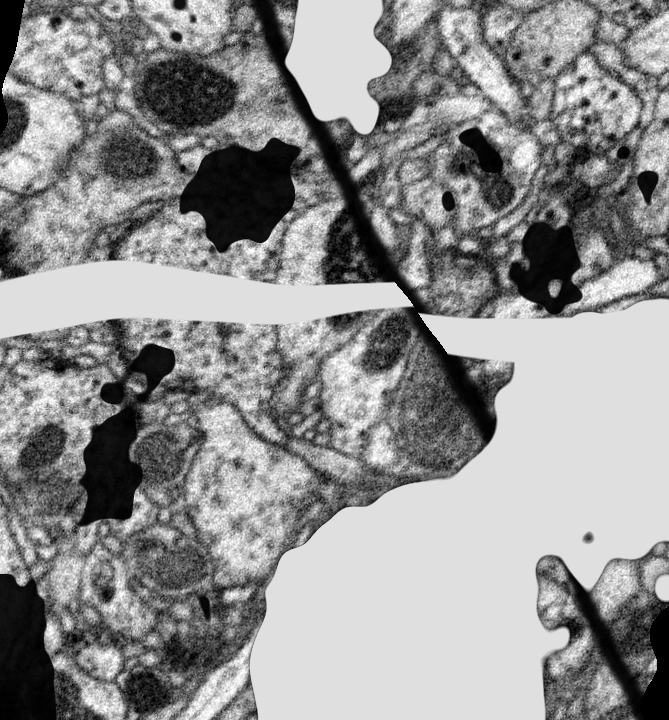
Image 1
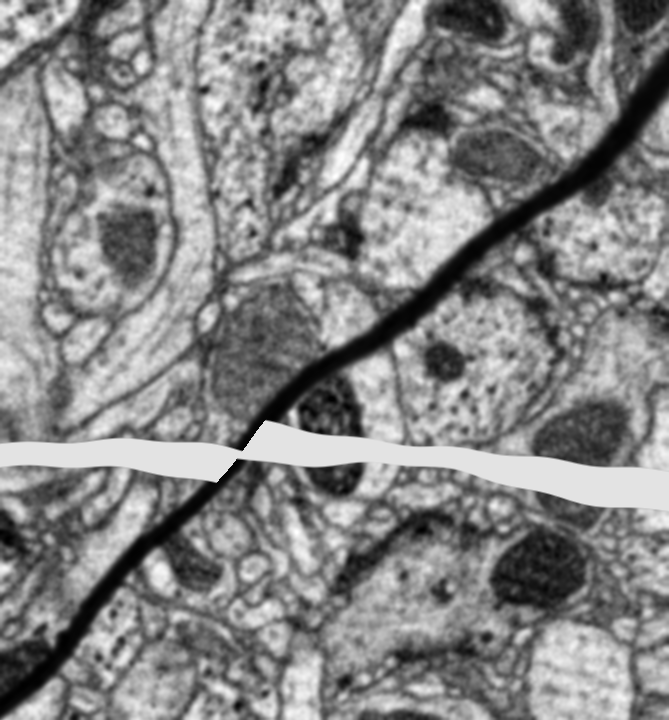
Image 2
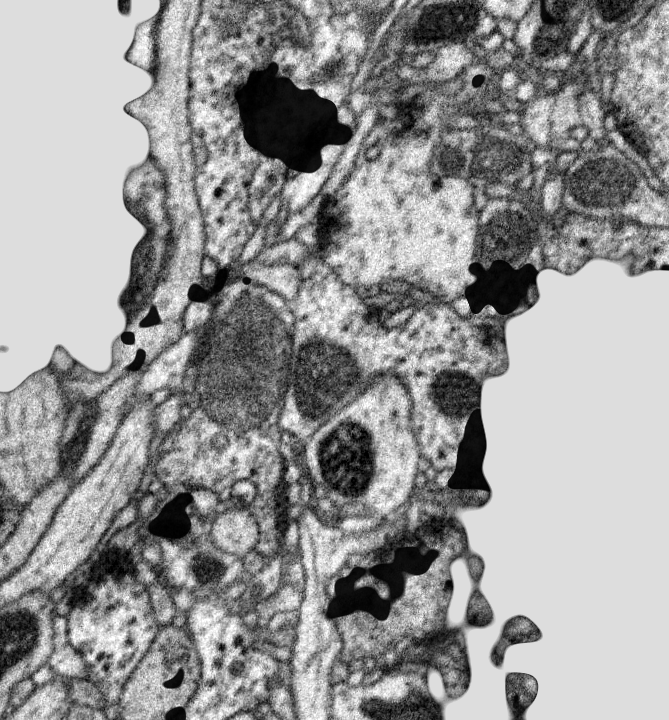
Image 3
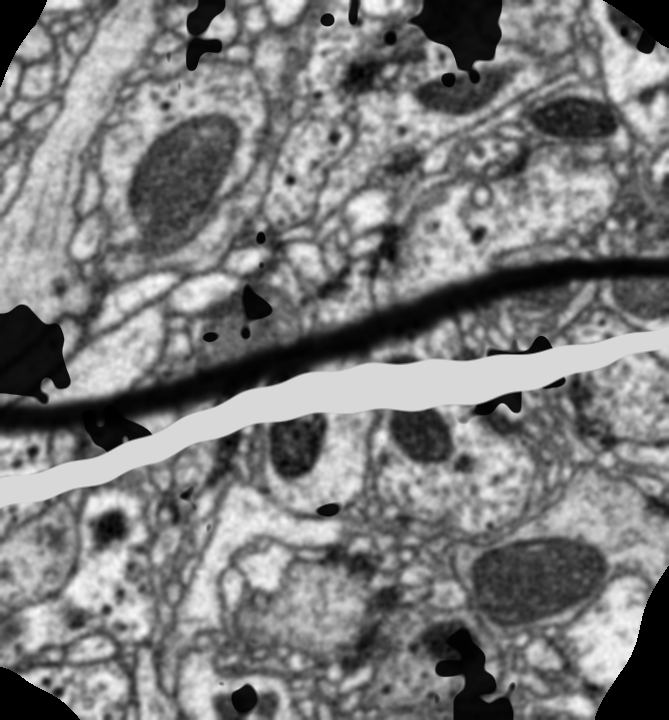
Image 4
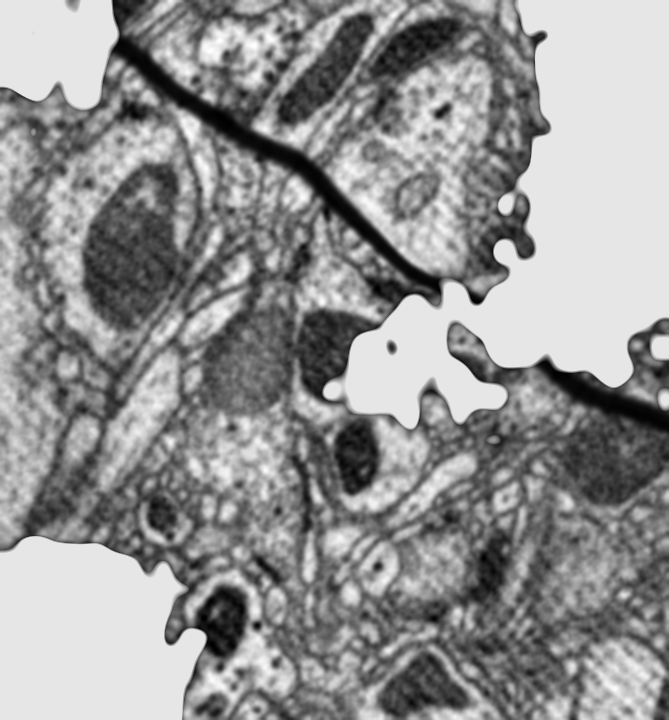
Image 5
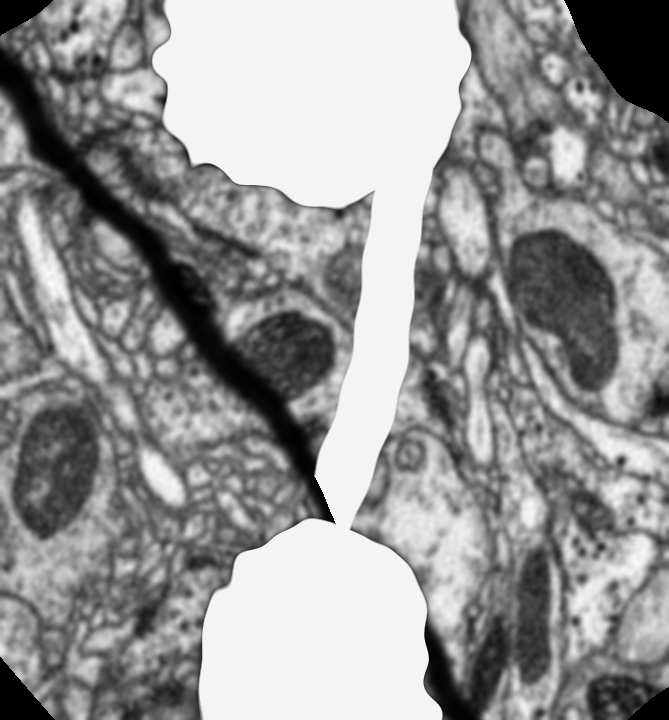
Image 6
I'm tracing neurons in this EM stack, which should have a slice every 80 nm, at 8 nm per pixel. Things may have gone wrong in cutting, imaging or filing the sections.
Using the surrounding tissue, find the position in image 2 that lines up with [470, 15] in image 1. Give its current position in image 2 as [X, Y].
[244, 707]

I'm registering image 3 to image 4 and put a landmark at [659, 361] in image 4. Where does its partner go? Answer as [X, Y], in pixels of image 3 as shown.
[633, 228]

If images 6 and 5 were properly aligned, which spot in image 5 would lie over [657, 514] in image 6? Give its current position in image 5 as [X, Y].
[175, 70]

